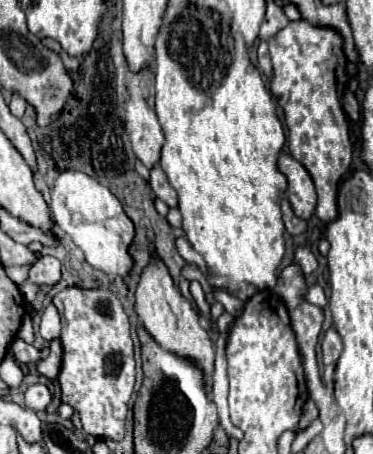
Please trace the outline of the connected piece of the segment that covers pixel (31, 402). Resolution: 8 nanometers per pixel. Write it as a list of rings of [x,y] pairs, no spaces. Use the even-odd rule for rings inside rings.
[[[36,383],[26,389],[26,407],[34,411],[44,411],[50,401],[52,401],[52,395],[44,383]]]

